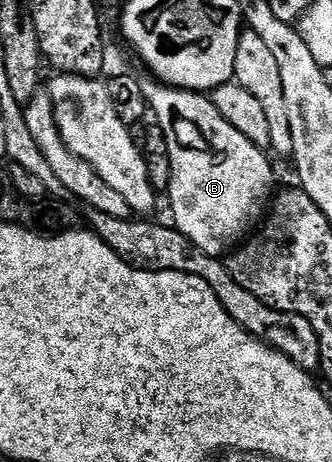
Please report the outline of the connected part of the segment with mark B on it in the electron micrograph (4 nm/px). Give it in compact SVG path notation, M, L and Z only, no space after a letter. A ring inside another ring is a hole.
M155 79L141 80L140 86L148 100L148 108L155 124L160 125L166 135L166 147L170 147L172 178L166 196L172 200L173 219L171 220L174 222L175 229L182 235L186 235L186 239L190 239L194 247L210 254L211 257L227 254L249 232L247 229L251 227L252 221L261 220L266 202L273 196L272 165L268 162L269 154L254 143L250 143L250 139L242 135L242 131L230 127L230 123L222 119L218 107L214 107L212 100L205 94L190 93L186 89L174 89L170 85L161 85Z

